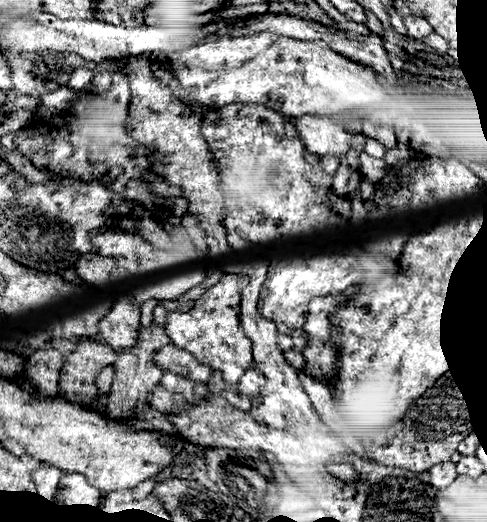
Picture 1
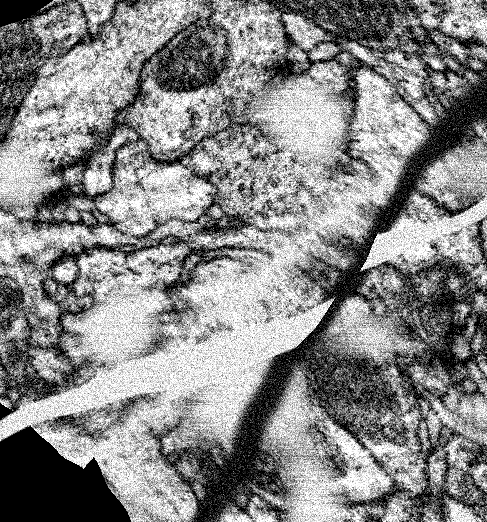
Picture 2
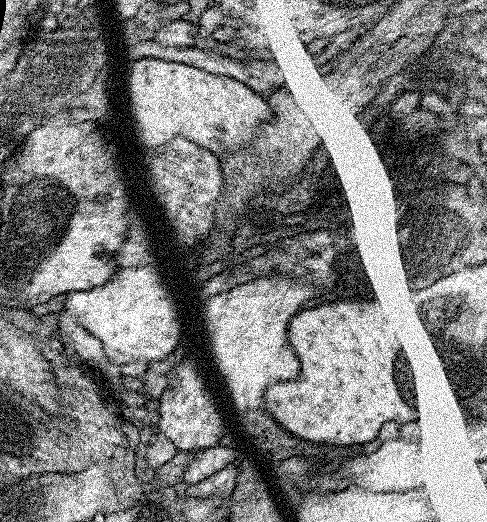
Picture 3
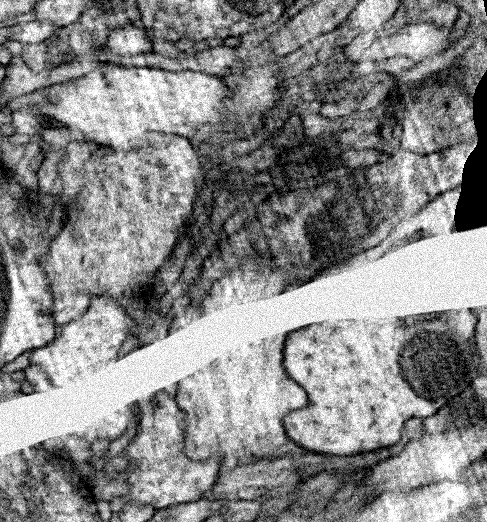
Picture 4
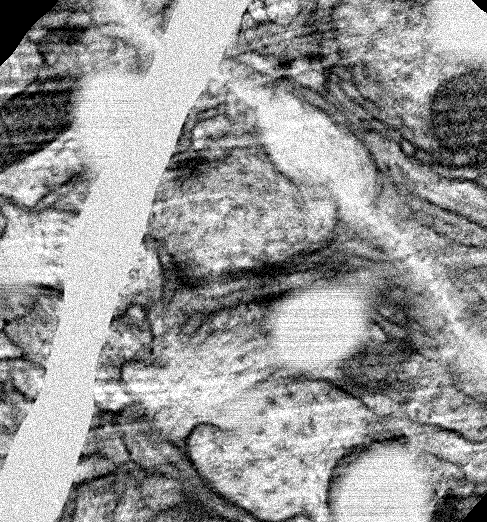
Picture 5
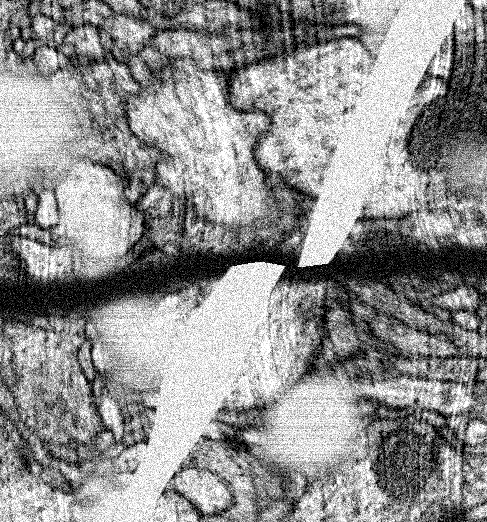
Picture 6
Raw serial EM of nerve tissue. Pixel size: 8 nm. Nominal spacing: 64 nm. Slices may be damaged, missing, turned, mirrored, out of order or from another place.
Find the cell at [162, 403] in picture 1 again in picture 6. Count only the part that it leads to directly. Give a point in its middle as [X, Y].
[97, 11]

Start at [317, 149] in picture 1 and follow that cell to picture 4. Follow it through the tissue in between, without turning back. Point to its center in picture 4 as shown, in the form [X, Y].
[59, 140]

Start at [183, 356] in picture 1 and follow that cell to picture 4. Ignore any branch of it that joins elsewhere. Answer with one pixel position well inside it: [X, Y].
[253, 483]

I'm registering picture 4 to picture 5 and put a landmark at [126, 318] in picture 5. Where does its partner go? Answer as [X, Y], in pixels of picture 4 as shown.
[144, 410]

